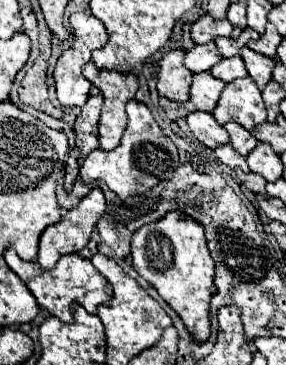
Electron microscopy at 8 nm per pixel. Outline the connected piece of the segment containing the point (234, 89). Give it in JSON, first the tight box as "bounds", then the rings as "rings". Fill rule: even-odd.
{"bounds":[213,79,267,131],"rings":[[[235,79],[229,85],[225,85],[217,107],[213,109],[213,117],[219,125],[235,121],[247,131],[263,123],[267,119],[267,111],[261,99],[261,91],[253,83],[253,79]]]}

